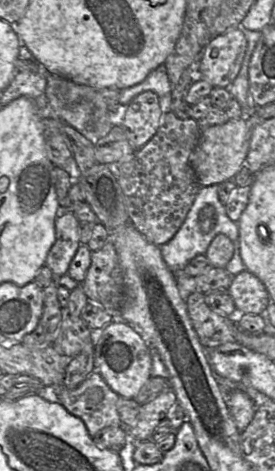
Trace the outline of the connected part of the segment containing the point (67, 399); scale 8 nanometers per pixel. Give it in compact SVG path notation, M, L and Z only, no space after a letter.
M99 372L91 373L75 389L58 387L59 403L72 415L80 418L93 438L106 427L122 427L117 411L119 395L105 382Z

